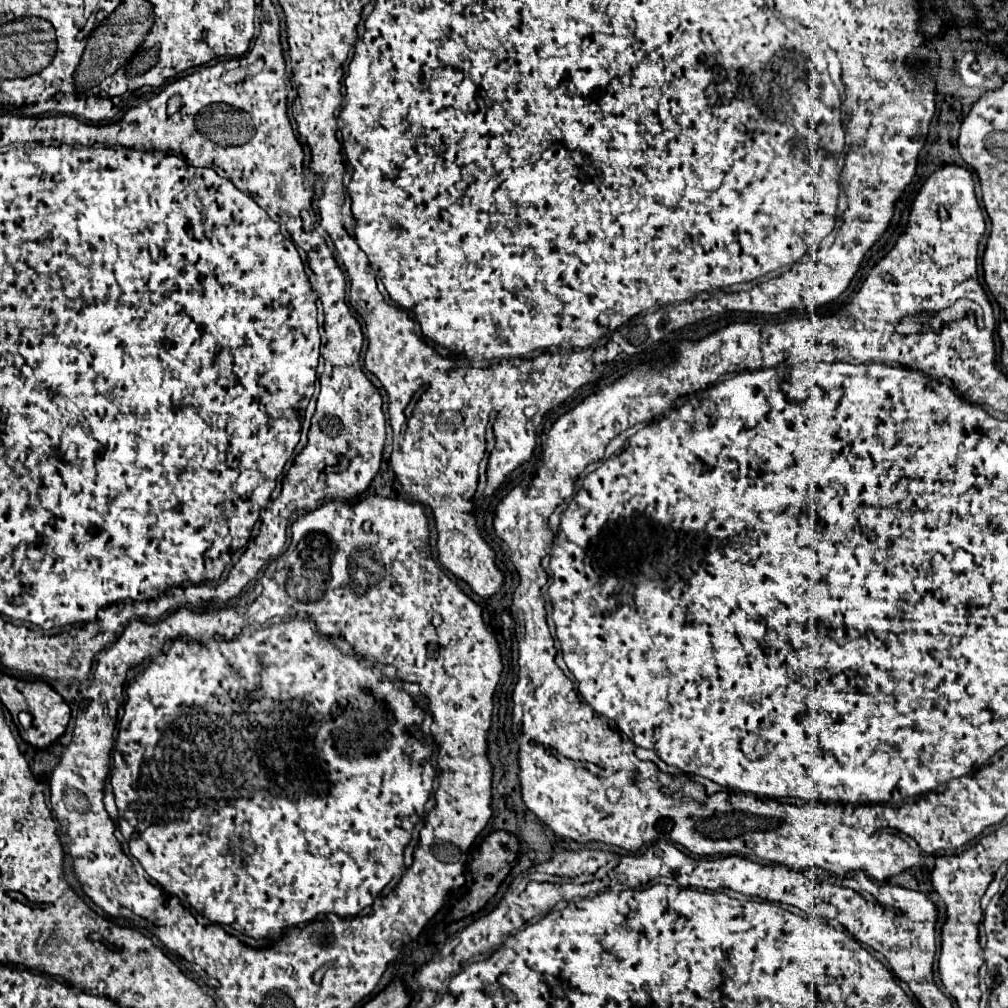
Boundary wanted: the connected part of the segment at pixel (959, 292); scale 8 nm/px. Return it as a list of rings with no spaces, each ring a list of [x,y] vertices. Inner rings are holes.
[[[945,164],[943,168],[935,170],[927,178],[927,182],[923,184],[921,192],[917,194],[917,198],[913,202],[915,210],[919,210],[919,214],[915,214],[915,218],[919,216],[919,222],[923,222],[923,226],[909,224],[907,232],[897,242],[897,244],[907,244],[911,250],[915,250],[911,254],[919,254],[917,250],[923,248],[923,254],[925,254],[923,274],[926,275],[923,278],[945,280],[945,286],[941,288],[943,290],[941,296],[933,294],[931,292],[933,288],[929,284],[929,294],[923,298],[925,300],[923,310],[927,310],[927,312],[937,312],[941,308],[947,308],[957,298],[969,298],[969,300],[977,302],[985,310],[985,314],[993,316],[991,302],[977,278],[977,246],[985,234],[985,218],[983,218],[983,212],[975,198],[973,188],[975,188],[973,174],[967,166]],[[935,304],[941,304],[941,306],[935,306]]]

